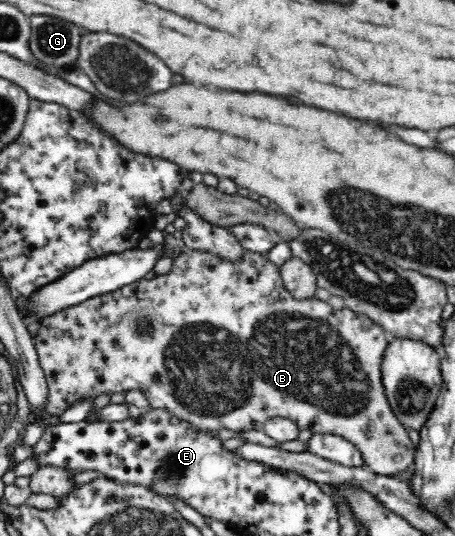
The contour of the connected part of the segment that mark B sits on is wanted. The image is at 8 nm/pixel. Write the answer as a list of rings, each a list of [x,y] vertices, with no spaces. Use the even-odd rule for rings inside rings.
[[[183,249],[167,274],[156,275],[150,280],[138,280],[126,284],[122,289],[89,298],[68,310],[56,313],[52,317],[43,318],[40,329],[35,336],[34,346],[39,356],[39,363],[43,368],[47,381],[48,394],[40,407],[32,410],[33,415],[44,414],[60,415],[77,402],[90,401],[98,398],[100,394],[125,393],[129,390],[139,390],[148,399],[148,408],[162,409],[172,416],[188,423],[196,431],[216,434],[218,430],[262,431],[266,421],[271,418],[286,418],[296,424],[298,430],[333,434],[351,442],[359,450],[364,461],[364,467],[382,476],[398,476],[406,472],[414,462],[414,443],[410,439],[407,427],[400,422],[389,403],[382,375],[383,358],[389,345],[384,334],[384,328],[376,324],[366,315],[355,313],[344,308],[334,310],[327,301],[320,299],[294,298],[282,284],[279,266],[271,263],[264,254],[246,251],[241,263],[228,264],[216,259],[210,253]]]

